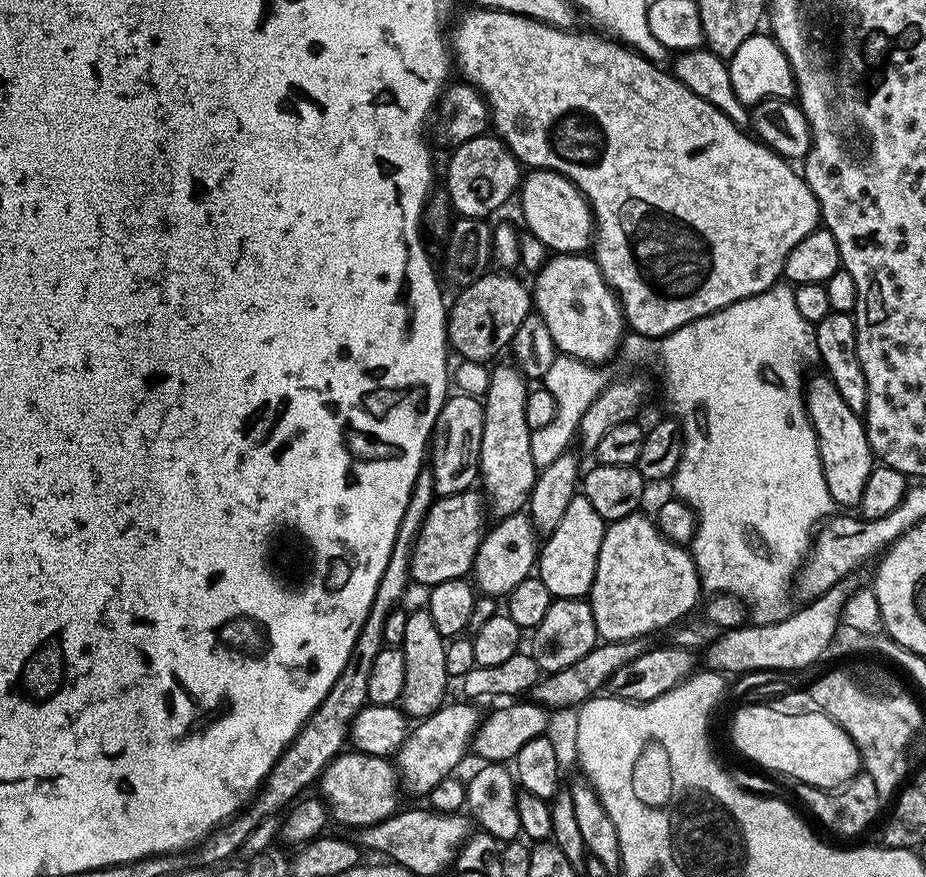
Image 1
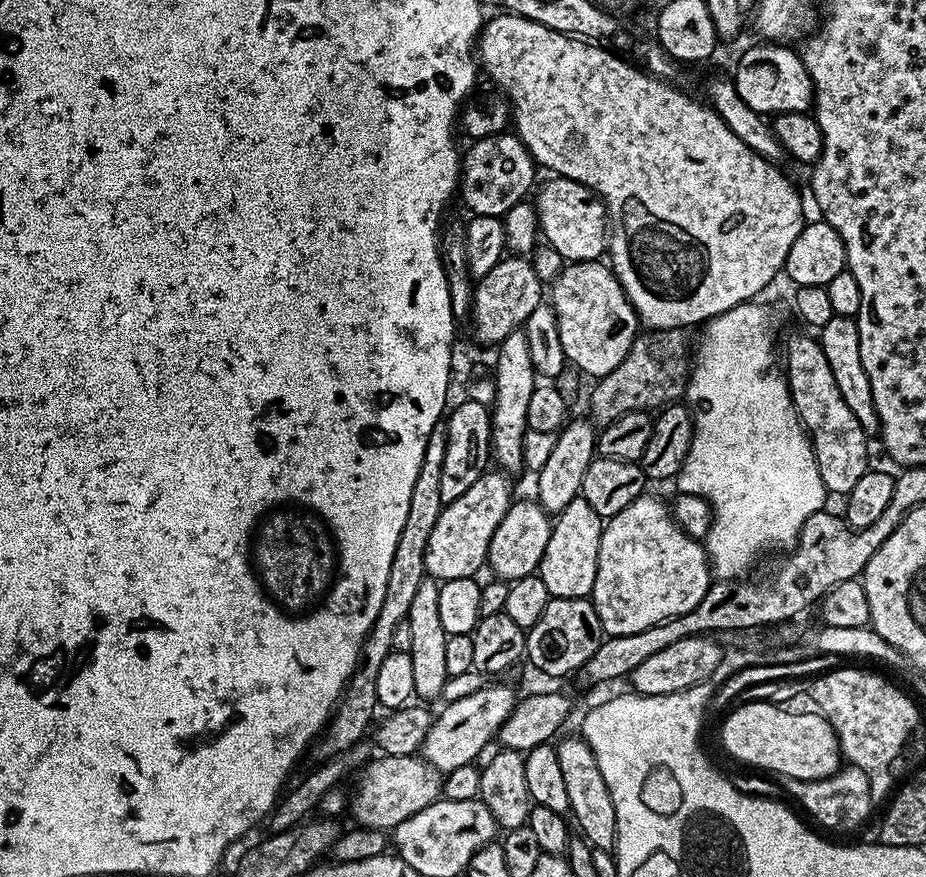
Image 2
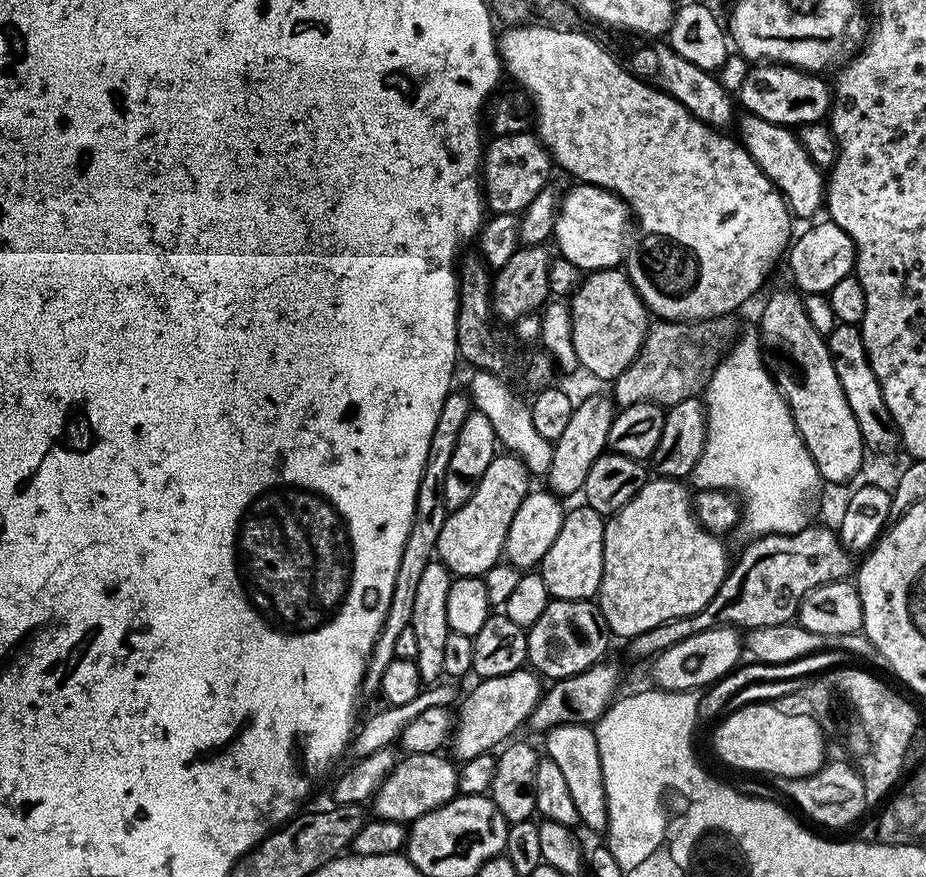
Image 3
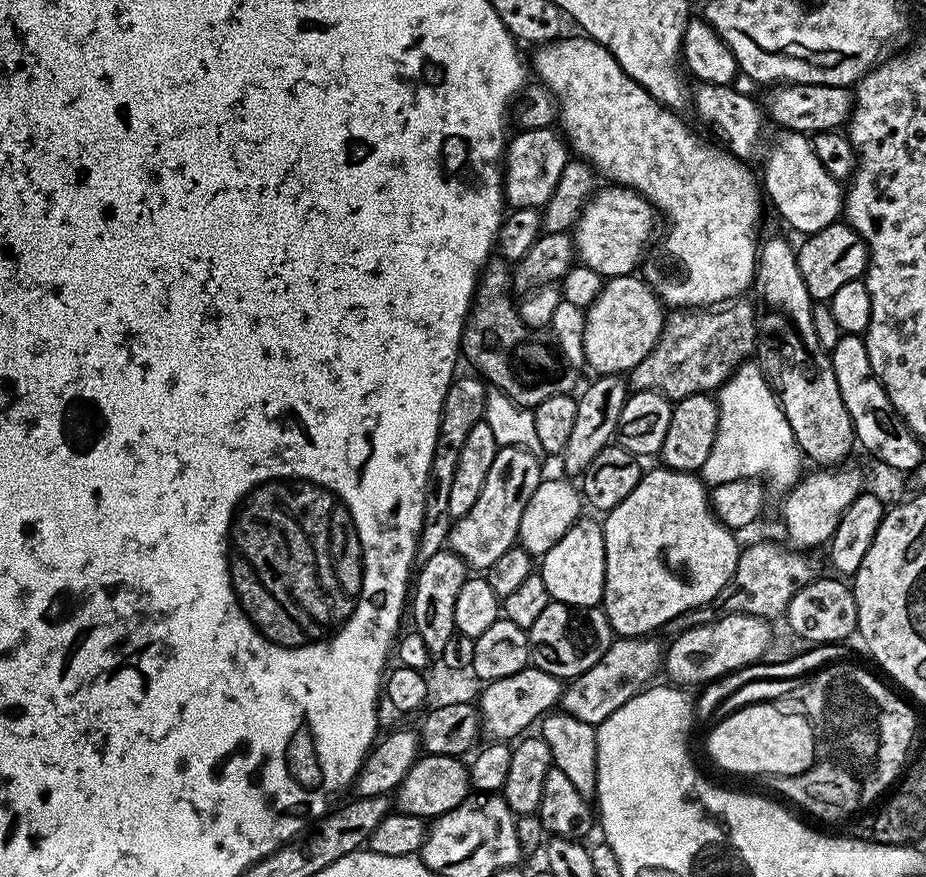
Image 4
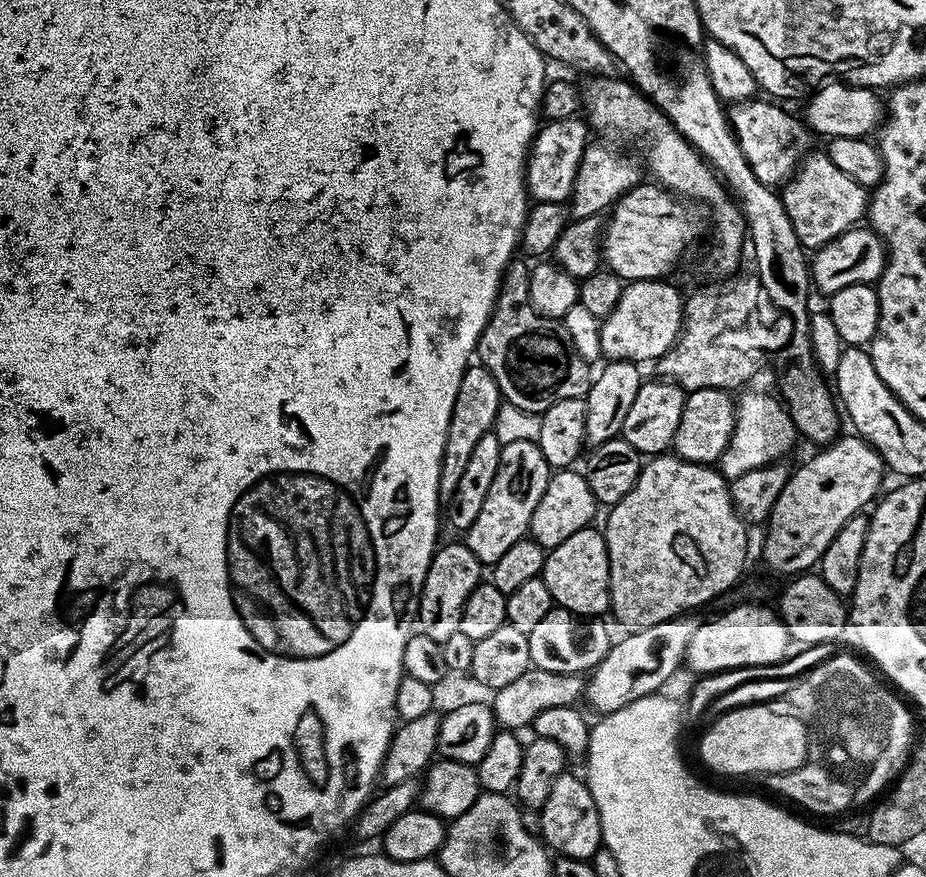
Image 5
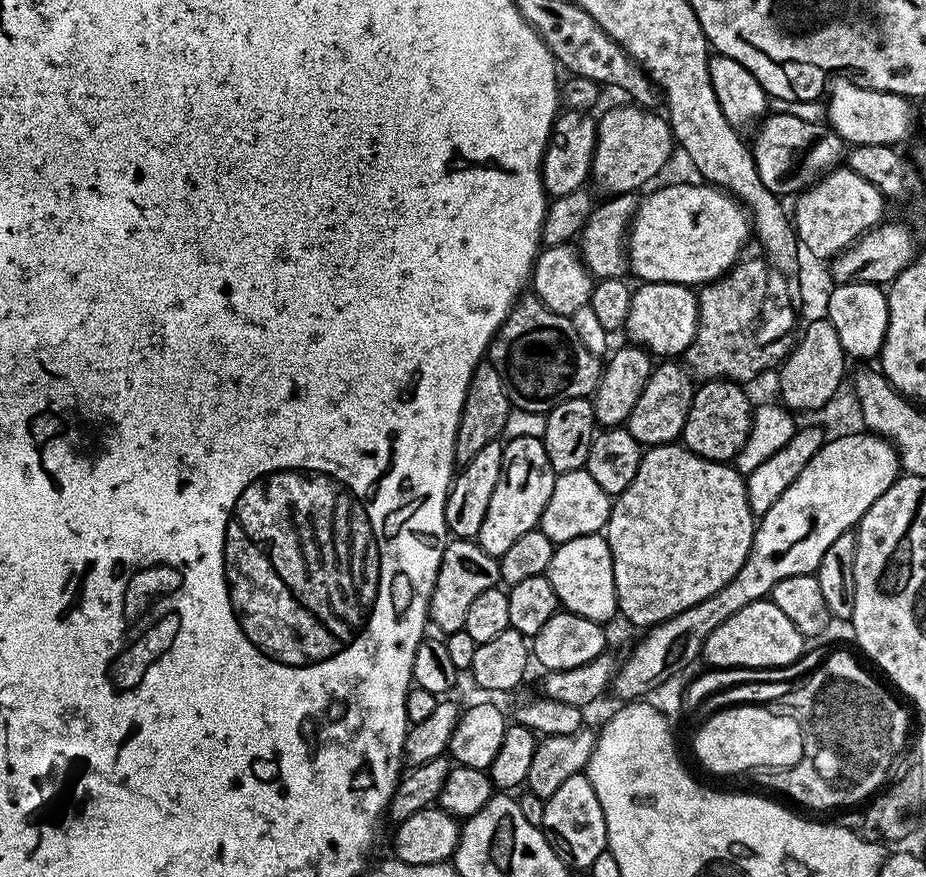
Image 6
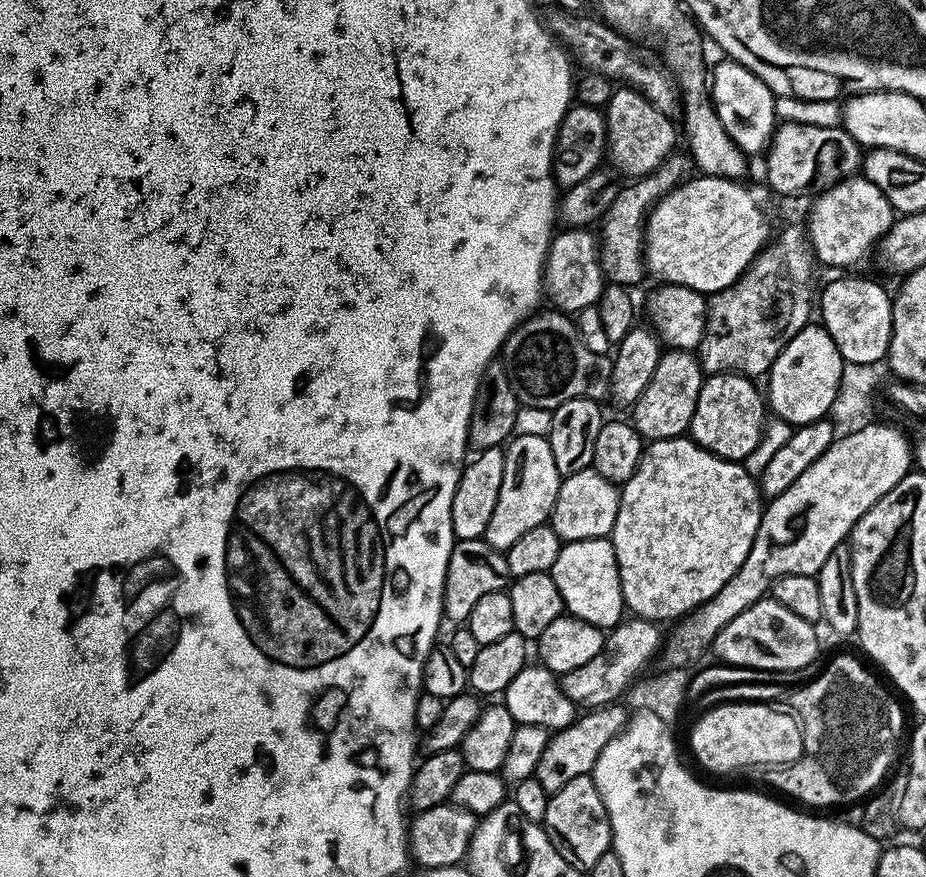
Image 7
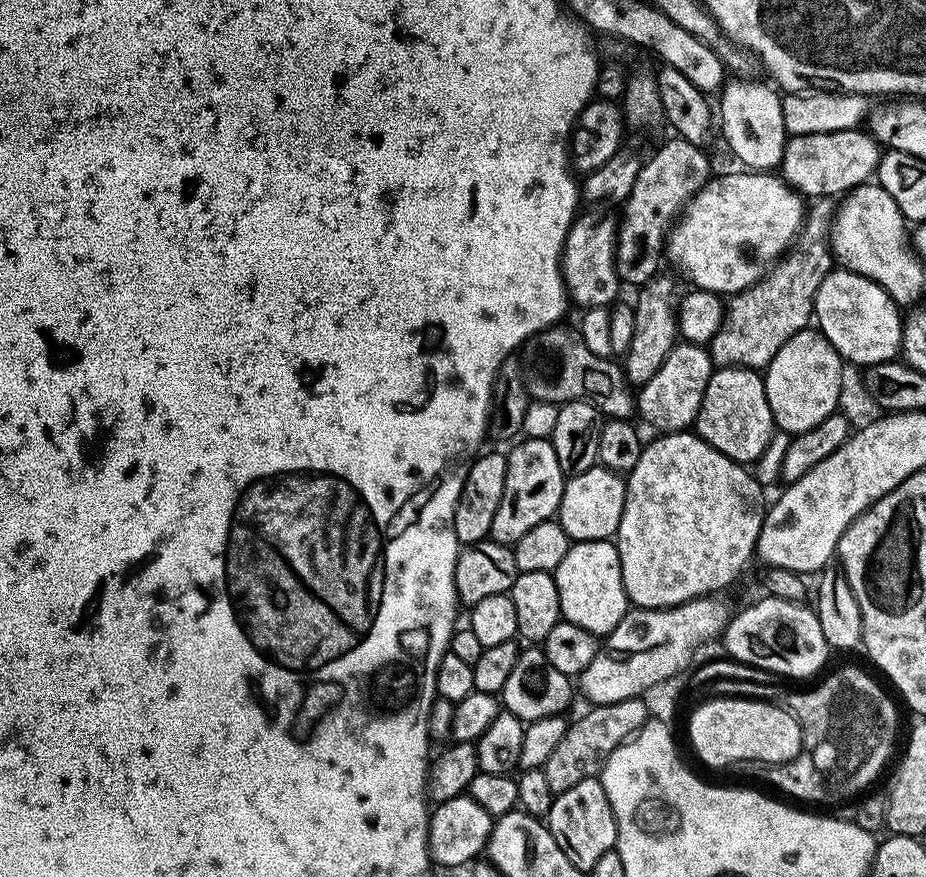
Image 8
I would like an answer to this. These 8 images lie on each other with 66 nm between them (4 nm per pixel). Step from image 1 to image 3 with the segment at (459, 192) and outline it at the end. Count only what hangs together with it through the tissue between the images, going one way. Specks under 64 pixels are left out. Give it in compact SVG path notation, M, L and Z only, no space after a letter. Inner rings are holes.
M527 130L489 139L484 149L484 158L482 161L482 187L486 197L487 207L493 213L523 213L524 208L530 206L530 202L534 202L534 198L538 198L540 191L549 187L550 181L548 179L552 176L552 168L554 169L552 153L542 143L539 135L535 131Z

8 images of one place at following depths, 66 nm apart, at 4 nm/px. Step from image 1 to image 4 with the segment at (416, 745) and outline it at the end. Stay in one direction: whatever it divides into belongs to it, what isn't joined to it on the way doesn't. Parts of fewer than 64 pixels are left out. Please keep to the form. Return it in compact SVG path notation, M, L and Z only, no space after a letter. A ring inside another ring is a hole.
M535 666L518 670L518 674L510 674L510 678L487 681L478 696L483 735L496 742L512 742L523 737L532 723L533 727L559 705L564 689L561 677L546 674L546 670Z

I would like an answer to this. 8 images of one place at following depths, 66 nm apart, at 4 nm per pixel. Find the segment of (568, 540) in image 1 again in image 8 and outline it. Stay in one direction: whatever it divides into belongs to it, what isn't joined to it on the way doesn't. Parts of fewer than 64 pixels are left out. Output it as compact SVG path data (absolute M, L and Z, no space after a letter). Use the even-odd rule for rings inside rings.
M611 539L582 540L569 547L566 558L558 562L554 573L558 586L560 614L574 626L603 638L622 622L630 607L622 582L622 566L618 550Z

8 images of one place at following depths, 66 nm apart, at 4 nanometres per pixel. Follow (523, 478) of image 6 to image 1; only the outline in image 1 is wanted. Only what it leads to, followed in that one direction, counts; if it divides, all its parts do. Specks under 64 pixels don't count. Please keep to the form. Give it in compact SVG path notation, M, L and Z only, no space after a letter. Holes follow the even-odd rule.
M476 490L436 499L420 527L416 545L412 547L411 579L415 583L417 580L420 584L431 586L467 577L472 572L476 551L486 531L484 512L486 516L485 497Z

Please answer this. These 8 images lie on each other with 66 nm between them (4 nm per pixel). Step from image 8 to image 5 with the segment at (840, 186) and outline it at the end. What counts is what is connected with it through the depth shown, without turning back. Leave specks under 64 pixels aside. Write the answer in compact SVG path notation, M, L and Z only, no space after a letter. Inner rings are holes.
M760 99L737 100L729 103L726 115L728 123L732 125L732 133L736 135L736 141L742 146L742 154L748 160L748 165L752 167L754 174L758 174L760 181L766 185L780 186L791 180L792 173L809 151L808 143L814 140L814 136L799 115L791 116L786 109L776 105L779 103L771 99Z

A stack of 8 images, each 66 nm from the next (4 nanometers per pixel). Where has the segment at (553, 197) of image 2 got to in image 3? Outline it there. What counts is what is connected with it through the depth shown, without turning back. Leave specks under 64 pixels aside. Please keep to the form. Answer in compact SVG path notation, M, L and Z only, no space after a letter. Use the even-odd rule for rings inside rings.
M583 182L573 183L573 188L569 190L568 193L563 193L562 199L560 201L560 207L556 213L556 230L554 233L554 241L560 247L560 252L573 264L576 268L581 268L581 273L587 274L590 272L597 272L603 268L620 268L621 265L625 263L626 260L626 249L629 247L628 244L628 220L630 224L630 209L615 192L611 192L609 188L599 188L597 184L585 184Z

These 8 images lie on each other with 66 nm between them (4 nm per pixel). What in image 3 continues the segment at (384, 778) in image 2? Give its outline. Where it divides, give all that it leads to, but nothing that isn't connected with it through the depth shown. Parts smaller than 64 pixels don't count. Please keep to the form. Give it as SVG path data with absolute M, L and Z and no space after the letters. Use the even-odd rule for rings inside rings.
M413 752L405 755L388 775L386 782L382 782L371 801L371 811L373 808L376 811L373 813L381 820L407 825L422 818L428 811L449 803L458 795L460 786L457 765L449 760L440 752Z

